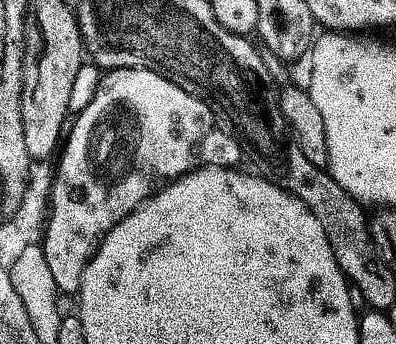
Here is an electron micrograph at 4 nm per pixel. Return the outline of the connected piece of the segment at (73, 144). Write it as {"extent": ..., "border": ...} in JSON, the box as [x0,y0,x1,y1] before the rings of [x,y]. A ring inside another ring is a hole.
{"extent":[40,68,243,295],"border":[[[154,68],[111,70],[103,77],[92,104],[75,117],[60,162],[58,160],[44,237],[40,242],[59,295],[81,295],[84,272],[98,253],[102,241],[167,184],[203,168],[234,168],[239,165],[237,162],[241,160],[243,150],[239,139],[214,126],[214,114],[209,104],[189,94],[194,92],[185,85],[177,84],[182,85]],[[177,118],[179,142],[178,150],[174,150],[174,121]]]}

